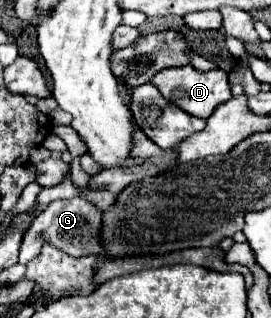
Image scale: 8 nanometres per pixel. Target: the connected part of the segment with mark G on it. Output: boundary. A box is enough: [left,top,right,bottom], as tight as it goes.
[20,196,102,264]

